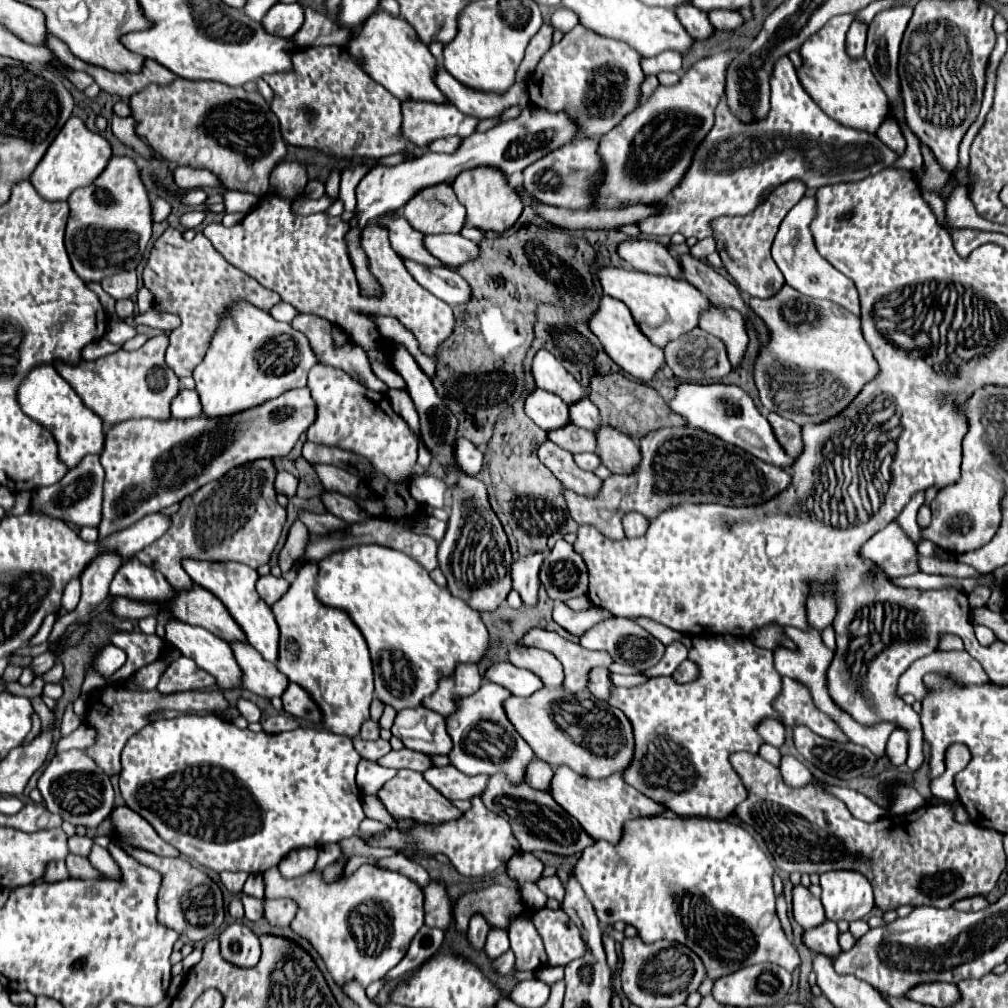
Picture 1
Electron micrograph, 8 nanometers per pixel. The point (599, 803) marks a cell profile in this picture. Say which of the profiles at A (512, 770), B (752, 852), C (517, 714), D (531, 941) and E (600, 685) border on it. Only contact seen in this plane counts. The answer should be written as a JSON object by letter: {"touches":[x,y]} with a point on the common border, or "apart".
{"A":"apart","B":{"touches":[623,825]},"C":{"touches":[587,776]},"D":"apart","E":"apart"}

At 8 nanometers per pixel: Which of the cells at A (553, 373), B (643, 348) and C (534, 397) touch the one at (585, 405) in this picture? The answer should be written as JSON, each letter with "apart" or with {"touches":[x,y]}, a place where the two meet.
{"A":{"touches":[576,401]},"B":"apart","C":{"touches":[568,414]}}

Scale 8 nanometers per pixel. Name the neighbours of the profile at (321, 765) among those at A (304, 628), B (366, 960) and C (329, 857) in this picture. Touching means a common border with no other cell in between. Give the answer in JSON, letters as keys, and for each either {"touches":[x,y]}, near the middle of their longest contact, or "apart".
{"A":{"touches":[337,733]},"B":{"touches":[269,868]},"C":{"touches":[330,843]}}

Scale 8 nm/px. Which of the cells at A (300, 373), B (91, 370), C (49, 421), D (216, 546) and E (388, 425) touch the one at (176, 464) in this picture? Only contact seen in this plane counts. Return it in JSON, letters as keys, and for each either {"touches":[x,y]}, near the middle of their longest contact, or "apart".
{"A":{"touches":[255,406]},"B":{"touches":[138,418]},"C":{"touches":[104,440]},"D":{"touches":[224,475]},"E":{"touches":[315,406]}}

